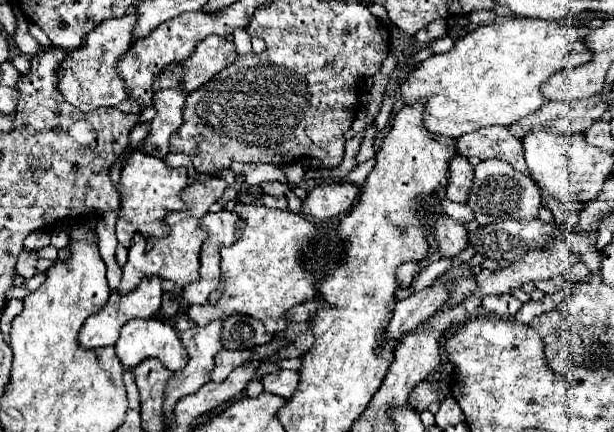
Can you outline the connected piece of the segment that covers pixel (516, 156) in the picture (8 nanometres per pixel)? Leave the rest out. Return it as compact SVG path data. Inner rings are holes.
M485 127L475 133L467 133L457 139L457 151L463 157L501 159L511 163L517 171L529 175L523 157L523 143L511 135L509 127Z

